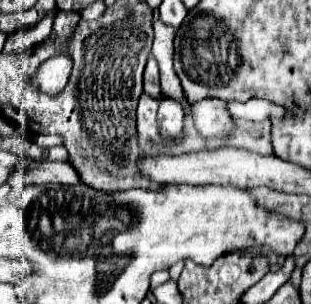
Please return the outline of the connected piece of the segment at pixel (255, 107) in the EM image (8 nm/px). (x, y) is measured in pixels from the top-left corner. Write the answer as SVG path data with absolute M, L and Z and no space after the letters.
M252 99L246 103L228 103L228 111L234 119L250 119L250 121L262 121L280 115L280 109L264 99Z

